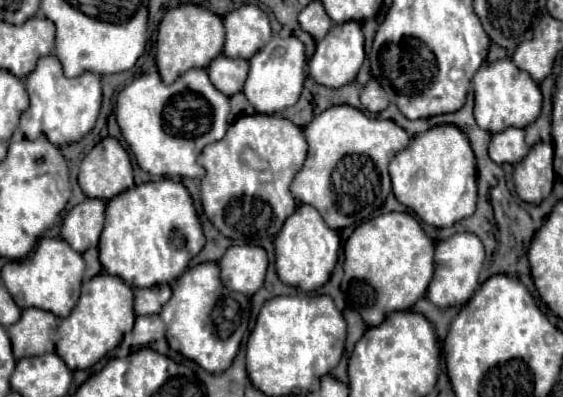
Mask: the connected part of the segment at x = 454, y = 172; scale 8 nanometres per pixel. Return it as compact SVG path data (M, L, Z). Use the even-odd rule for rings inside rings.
M451 124L433 126L411 138L409 146L403 148L389 164L393 176L395 198L409 206L423 222L445 228L455 222L469 218L477 204L477 168L471 144L467 136Z

